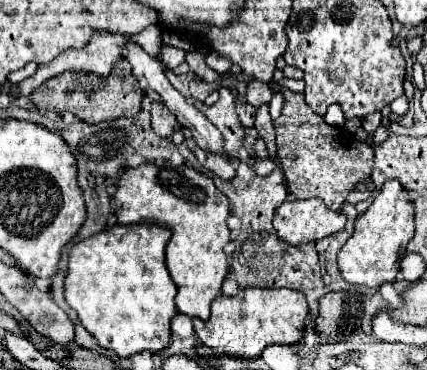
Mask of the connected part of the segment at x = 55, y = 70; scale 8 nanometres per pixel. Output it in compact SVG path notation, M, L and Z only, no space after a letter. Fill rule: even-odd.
M97 35L81 51L65 51L47 65L39 65L31 79L19 83L21 95L31 95L41 83L57 77L65 71L83 71L105 77L111 73L113 65L123 57L123 35Z

